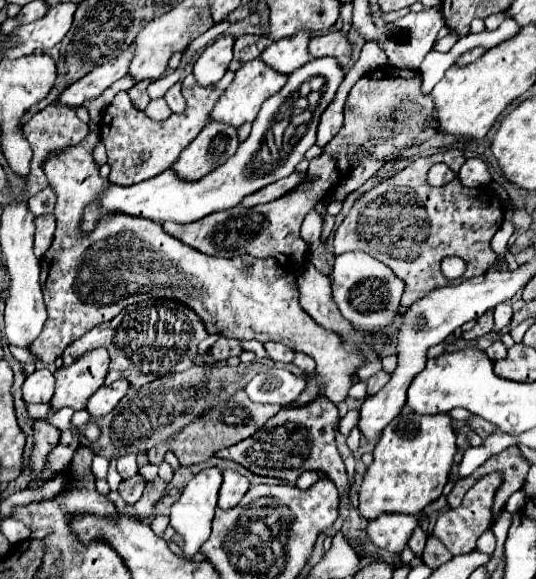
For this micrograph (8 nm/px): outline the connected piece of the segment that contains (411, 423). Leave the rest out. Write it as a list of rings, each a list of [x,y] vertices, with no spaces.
[[[396,416],[396,420],[384,428],[374,448],[374,462],[364,474],[358,504],[360,514],[368,522],[376,520],[380,514],[420,514],[426,504],[442,496],[442,488],[446,486],[452,470],[454,454],[456,434],[450,426],[450,416]]]

